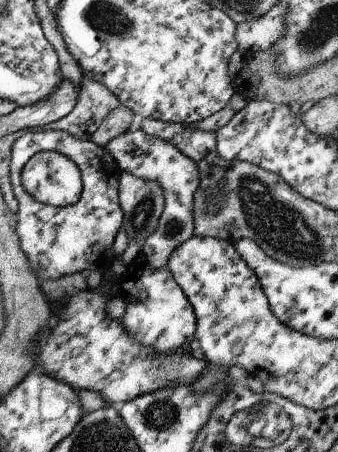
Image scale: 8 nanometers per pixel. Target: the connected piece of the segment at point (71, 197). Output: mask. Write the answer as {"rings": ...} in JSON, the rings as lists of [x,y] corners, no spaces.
{"rings":[[[50,150],[39,152],[27,160],[26,168],[22,170],[22,182],[27,192],[37,200],[59,208],[74,205],[80,199],[83,190],[81,171],[75,160]]]}

